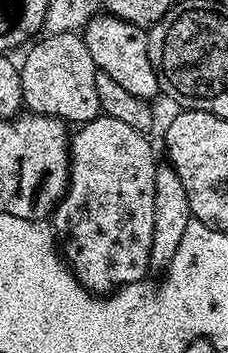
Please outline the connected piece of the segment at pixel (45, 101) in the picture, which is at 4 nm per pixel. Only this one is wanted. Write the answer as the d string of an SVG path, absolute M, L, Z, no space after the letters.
M75 31L45 34L41 43L36 43L28 51L24 64L19 64L21 93L23 104L34 113L47 113L58 119L69 121L74 125L83 125L101 114L98 101L98 85L96 84L97 65L94 57L90 57L90 49L86 49L83 38Z

